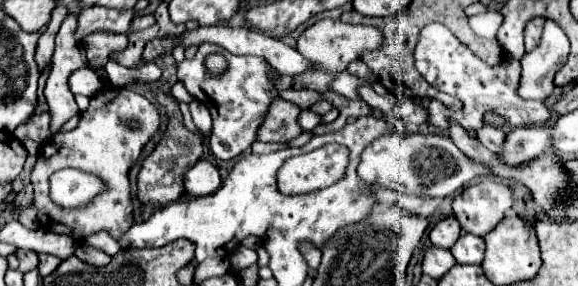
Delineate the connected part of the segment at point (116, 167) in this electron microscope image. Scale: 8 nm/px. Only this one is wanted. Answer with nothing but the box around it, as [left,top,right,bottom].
[32,85,160,243]

